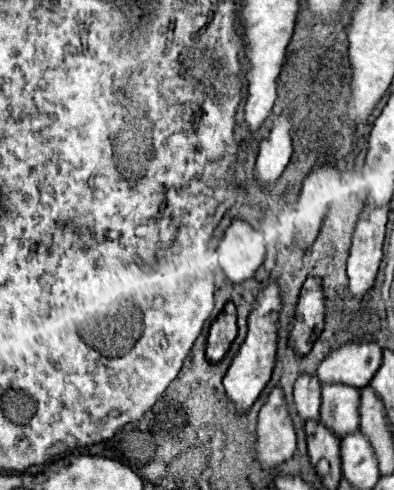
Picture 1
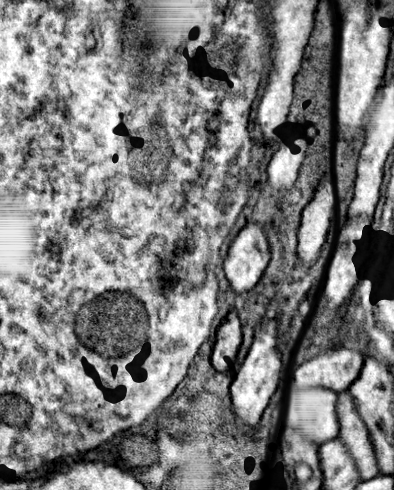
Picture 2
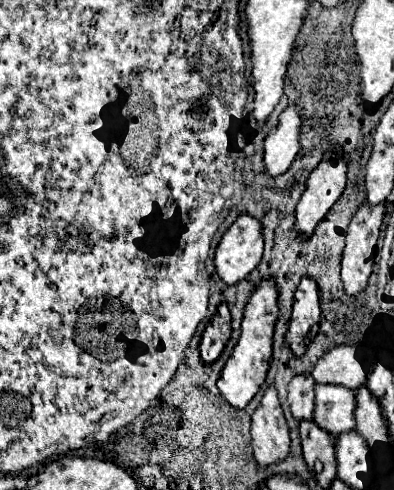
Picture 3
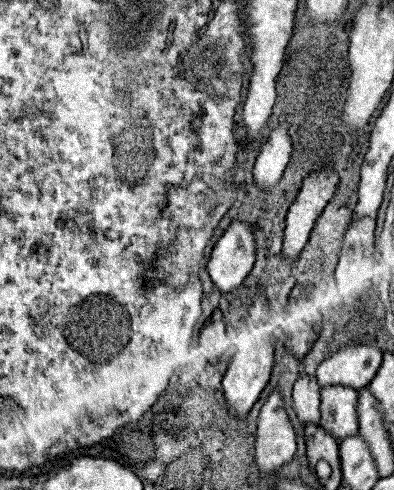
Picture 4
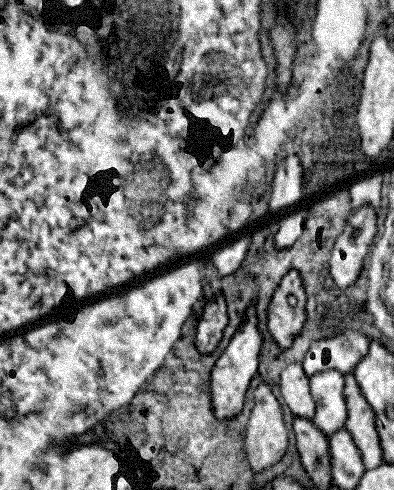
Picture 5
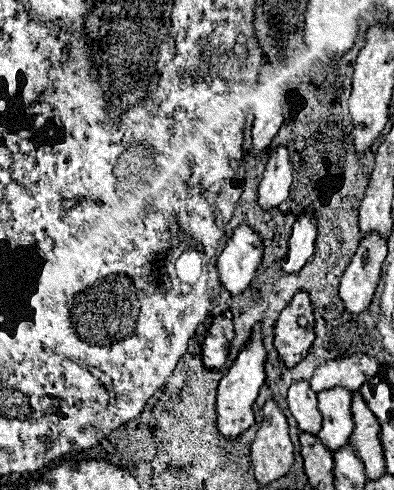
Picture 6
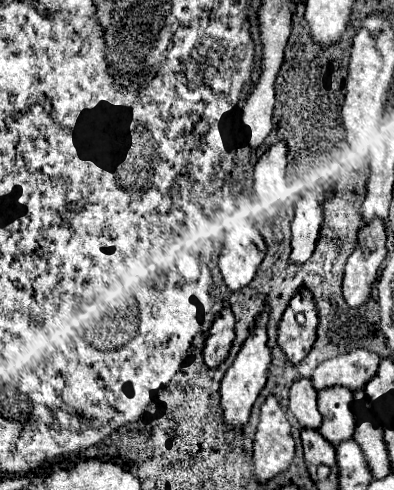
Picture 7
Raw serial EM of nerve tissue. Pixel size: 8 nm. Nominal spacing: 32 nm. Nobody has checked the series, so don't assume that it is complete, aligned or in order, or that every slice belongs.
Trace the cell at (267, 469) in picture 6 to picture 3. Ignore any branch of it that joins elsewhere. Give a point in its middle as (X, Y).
(270, 432)

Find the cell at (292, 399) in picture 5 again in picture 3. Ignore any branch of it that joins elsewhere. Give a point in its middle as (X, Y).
(301, 389)

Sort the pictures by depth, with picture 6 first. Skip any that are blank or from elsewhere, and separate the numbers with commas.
6, 5, 7, 2, 4, 1, 3

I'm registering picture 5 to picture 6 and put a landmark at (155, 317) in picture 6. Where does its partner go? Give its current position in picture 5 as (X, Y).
(145, 297)

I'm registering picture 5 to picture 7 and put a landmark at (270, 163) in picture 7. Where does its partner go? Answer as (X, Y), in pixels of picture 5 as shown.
(288, 170)

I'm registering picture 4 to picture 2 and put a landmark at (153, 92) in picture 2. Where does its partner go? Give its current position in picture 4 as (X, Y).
(138, 94)

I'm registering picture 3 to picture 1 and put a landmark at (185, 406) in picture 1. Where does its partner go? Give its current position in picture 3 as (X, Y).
(179, 409)

